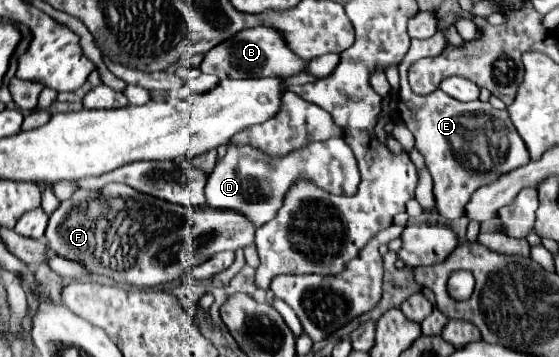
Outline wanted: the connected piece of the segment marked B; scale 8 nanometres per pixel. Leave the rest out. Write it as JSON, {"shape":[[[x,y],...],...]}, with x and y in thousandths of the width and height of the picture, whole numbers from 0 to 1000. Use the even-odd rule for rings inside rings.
{"shape":[[[454,76],[454,81],[440,81],[429,87],[426,98],[419,98],[415,109],[379,132],[361,171],[361,204],[379,204],[390,221],[444,221],[444,216],[522,216],[530,204],[537,204],[544,188],[544,171],[515,143],[515,126],[508,120],[504,98],[490,81],[479,76]]]}

